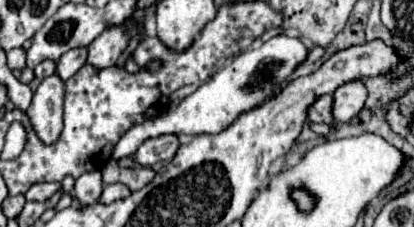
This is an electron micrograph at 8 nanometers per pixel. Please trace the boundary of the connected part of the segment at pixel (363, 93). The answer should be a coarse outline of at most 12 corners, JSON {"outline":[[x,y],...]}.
{"outline":[[362,79],[334,91],[334,119],[350,121],[364,107]]}

